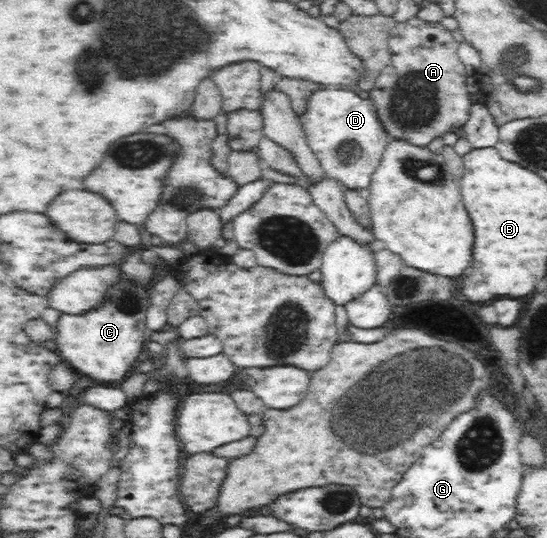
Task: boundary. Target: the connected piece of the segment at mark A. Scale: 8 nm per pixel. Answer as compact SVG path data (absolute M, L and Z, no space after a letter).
M414 16L407 21L395 23L388 39L388 46L391 60L378 75L369 99L376 109L384 130L391 138L402 139L402 142L410 143L415 147L426 148L434 138L463 128L469 119L472 104L468 99L470 93L466 85L469 72L458 57L459 42L454 40L452 31L443 27L440 22L429 23Z

